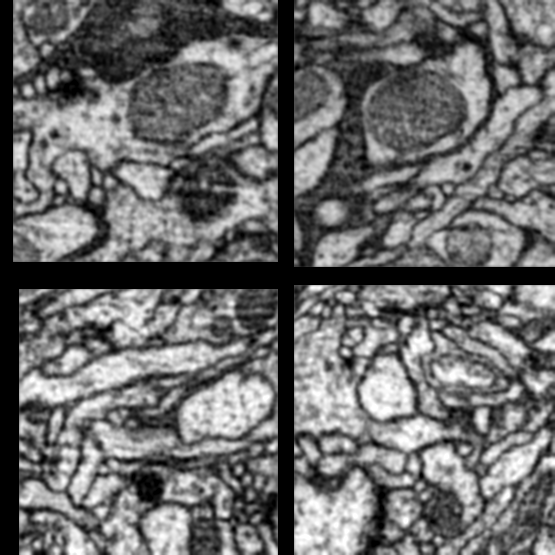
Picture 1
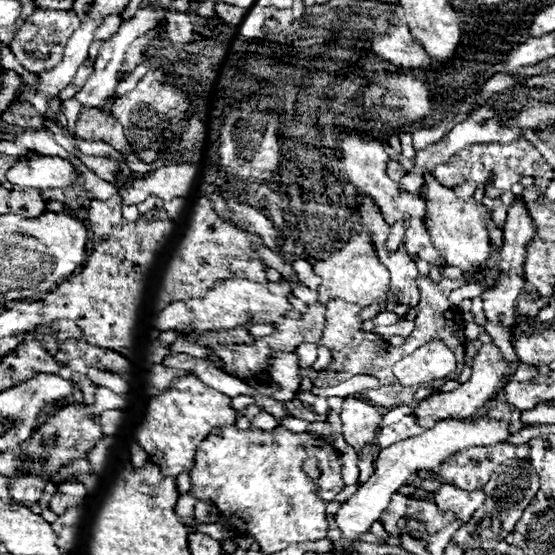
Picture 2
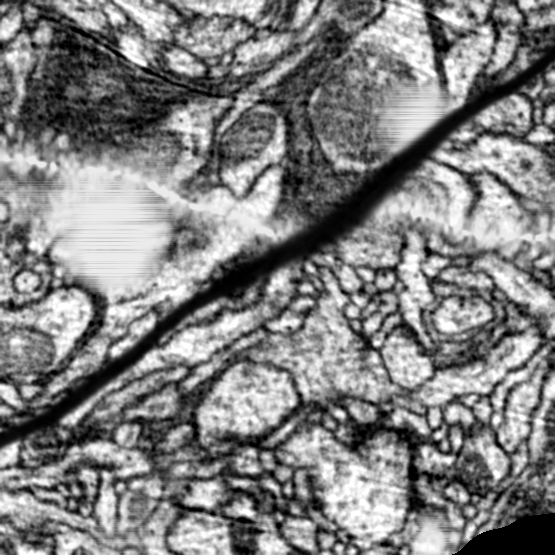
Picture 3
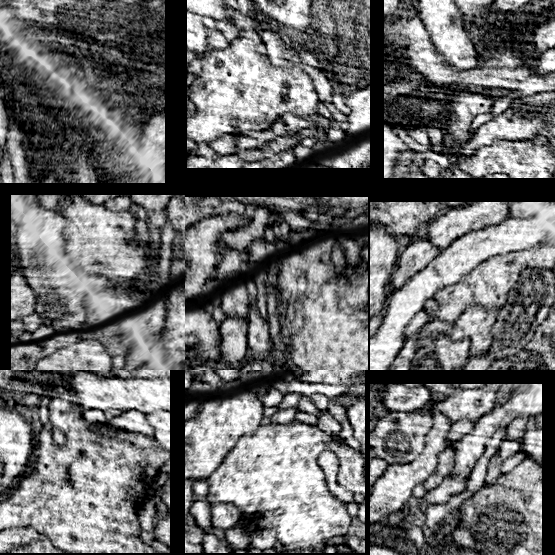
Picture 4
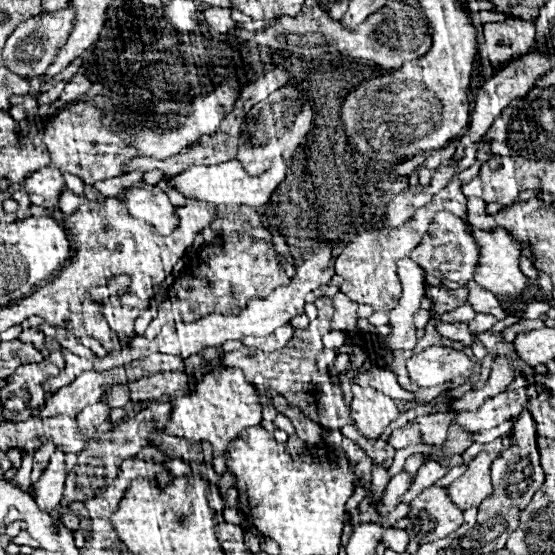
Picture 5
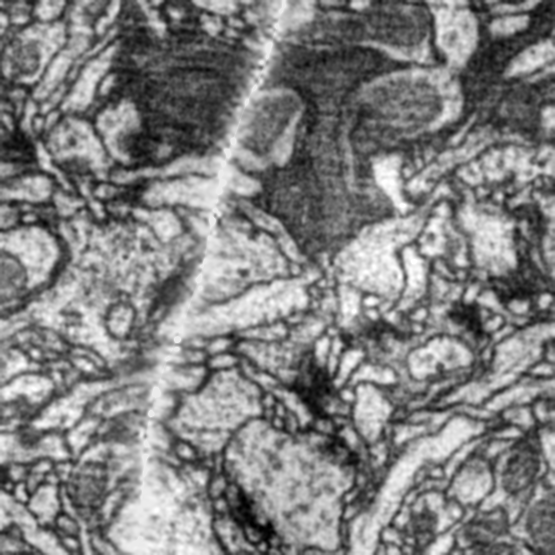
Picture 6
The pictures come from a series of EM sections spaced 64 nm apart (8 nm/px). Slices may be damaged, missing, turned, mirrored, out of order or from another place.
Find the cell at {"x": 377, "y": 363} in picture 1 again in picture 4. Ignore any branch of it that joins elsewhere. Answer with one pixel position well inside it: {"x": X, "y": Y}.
{"x": 378, "y": 255}

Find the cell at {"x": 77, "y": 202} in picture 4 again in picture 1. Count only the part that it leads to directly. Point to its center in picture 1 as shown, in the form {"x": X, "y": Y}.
{"x": 541, "y": 292}

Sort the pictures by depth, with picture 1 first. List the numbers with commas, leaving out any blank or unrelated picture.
1, 3, 5, 6, 2, 4

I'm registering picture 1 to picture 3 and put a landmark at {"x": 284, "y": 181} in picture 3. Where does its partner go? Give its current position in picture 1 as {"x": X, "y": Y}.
{"x": 324, "y": 156}

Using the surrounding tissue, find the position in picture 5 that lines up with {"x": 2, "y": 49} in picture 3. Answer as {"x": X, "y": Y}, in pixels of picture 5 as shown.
{"x": 52, "y": 12}

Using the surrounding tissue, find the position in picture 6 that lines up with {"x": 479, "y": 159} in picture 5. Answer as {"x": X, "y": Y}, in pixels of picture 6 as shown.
{"x": 481, "y": 151}

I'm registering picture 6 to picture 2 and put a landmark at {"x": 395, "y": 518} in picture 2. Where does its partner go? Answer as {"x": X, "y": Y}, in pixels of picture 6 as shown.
{"x": 403, "y": 525}

